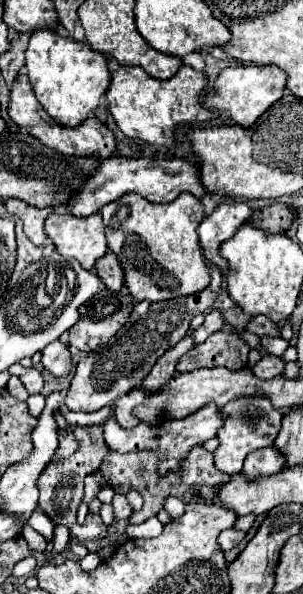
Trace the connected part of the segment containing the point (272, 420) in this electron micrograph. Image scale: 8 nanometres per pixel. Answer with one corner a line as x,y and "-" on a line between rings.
242,396
232,402
228,402
222,410
222,428
218,430
220,446
214,450
214,464
218,470
226,474
236,474
242,470
242,462
248,452
272,446
276,440
276,434
280,430
282,412
272,408
272,400
266,396

